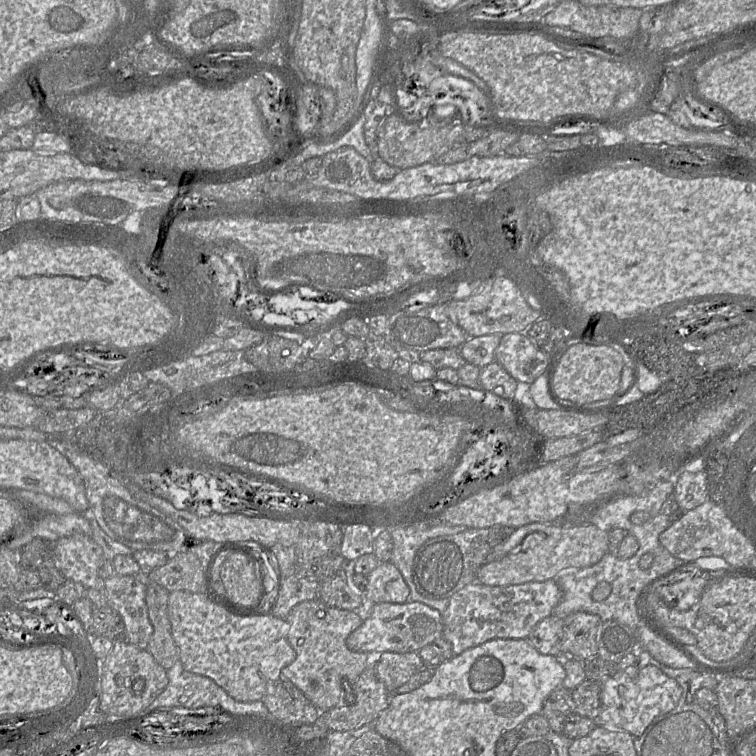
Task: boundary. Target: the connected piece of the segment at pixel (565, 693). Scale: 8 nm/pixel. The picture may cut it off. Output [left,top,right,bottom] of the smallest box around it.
[541,686,574,733]

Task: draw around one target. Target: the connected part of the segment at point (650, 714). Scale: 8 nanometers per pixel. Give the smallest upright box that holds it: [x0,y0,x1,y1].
[594,660,683,737]

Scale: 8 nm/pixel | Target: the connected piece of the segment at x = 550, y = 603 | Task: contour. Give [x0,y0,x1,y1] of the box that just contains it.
[442,579,562,655]

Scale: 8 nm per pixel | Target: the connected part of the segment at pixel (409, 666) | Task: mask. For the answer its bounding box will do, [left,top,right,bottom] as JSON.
[373,652,423,693]

